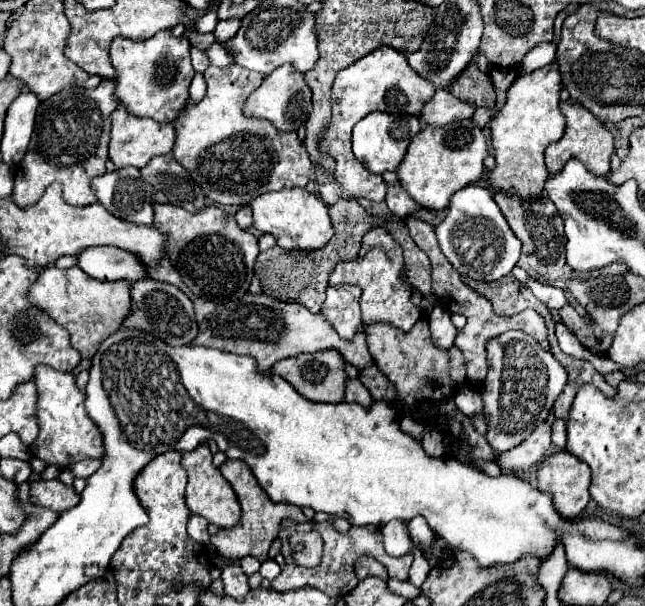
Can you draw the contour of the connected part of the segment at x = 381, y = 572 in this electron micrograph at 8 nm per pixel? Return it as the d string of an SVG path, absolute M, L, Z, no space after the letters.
M361 556L361 558L355 562L355 574L357 574L359 580L363 580L363 578L367 578L367 576L377 576L377 578L381 578L381 580L387 580L387 578L389 578L389 576L387 576L387 570L385 570L377 560L373 560L373 558L369 558L369 556Z

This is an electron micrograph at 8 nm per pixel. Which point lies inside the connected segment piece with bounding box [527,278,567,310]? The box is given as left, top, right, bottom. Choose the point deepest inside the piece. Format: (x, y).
(554, 298)

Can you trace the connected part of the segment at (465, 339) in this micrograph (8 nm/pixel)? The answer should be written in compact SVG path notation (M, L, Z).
M411 218L407 220L407 226L409 226L409 234L413 236L413 240L417 242L417 246L429 256L431 260L431 282L433 282L433 292L437 296L437 300L451 312L451 314L463 314L467 318L467 324L465 328L457 334L455 338L455 346L463 352L463 358L465 358L465 370L467 370L467 382L475 388L479 388L485 380L485 374L487 374L487 358L485 358L485 342L493 336L499 336L507 330L523 330L525 334L533 336L537 342L541 342L541 348L543 350L551 350L549 348L549 342L547 342L547 326L545 326L545 320L541 314L537 314L535 310L523 310L511 318L503 318L503 316L497 316L491 308L491 302L485 298L485 296L479 296L477 292L469 290L463 282L461 282L461 276L453 270L453 266L449 266L449 260L441 254L441 248L437 246L437 238L435 238L435 228L433 224L429 222L423 222L423 220L417 220L417 218Z

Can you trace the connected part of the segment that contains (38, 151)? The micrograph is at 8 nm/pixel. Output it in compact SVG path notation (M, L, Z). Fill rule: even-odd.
M103 80L95 90L69 88L39 104L33 136L21 160L21 172L15 176L13 198L19 206L31 206L37 202L53 182L61 184L63 198L71 206L89 206L97 202L89 182L91 178L105 174L111 134L109 114L119 106L113 98L113 90L115 82Z

